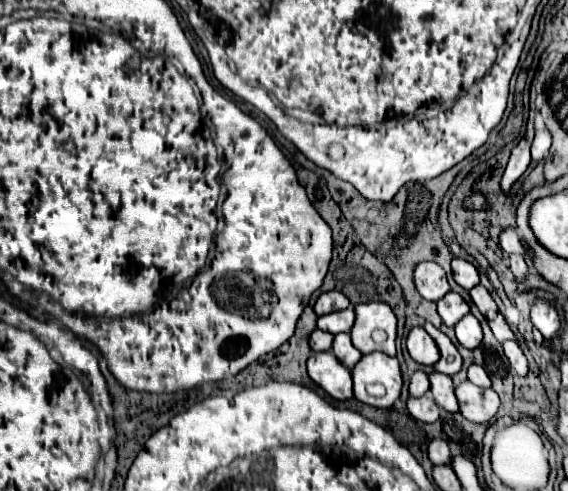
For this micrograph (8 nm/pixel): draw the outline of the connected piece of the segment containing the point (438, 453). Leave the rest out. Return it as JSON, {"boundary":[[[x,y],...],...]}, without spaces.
{"boundary":[[[434,438],[428,446],[428,458],[432,464],[450,464],[450,450],[448,450],[448,444],[440,438]]]}

